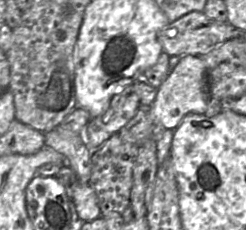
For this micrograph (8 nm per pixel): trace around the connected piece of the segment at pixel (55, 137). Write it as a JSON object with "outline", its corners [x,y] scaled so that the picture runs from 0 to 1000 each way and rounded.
{"outline":[[[244,548],[179,587],[183,635],[272,687],[276,722],[305,743],[321,791],[362,796],[374,670],[329,609],[325,587],[264,570]]]}

